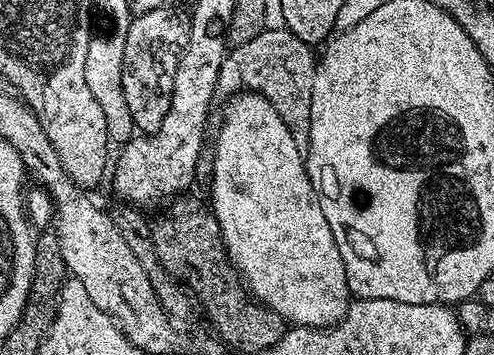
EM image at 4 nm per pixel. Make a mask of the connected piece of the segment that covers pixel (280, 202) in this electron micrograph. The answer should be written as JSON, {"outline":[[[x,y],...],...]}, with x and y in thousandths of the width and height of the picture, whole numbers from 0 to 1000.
{"outline":[[[528,262],[470,265],[447,330],[447,366],[431,408],[431,566],[427,586],[447,642],[464,732],[488,775],[506,828],[563,882],[587,918],[613,927],[672,927],[702,887],[711,828],[686,685],[670,662],[654,606],[642,530],[617,479],[611,411],[597,403],[581,346]]]}

